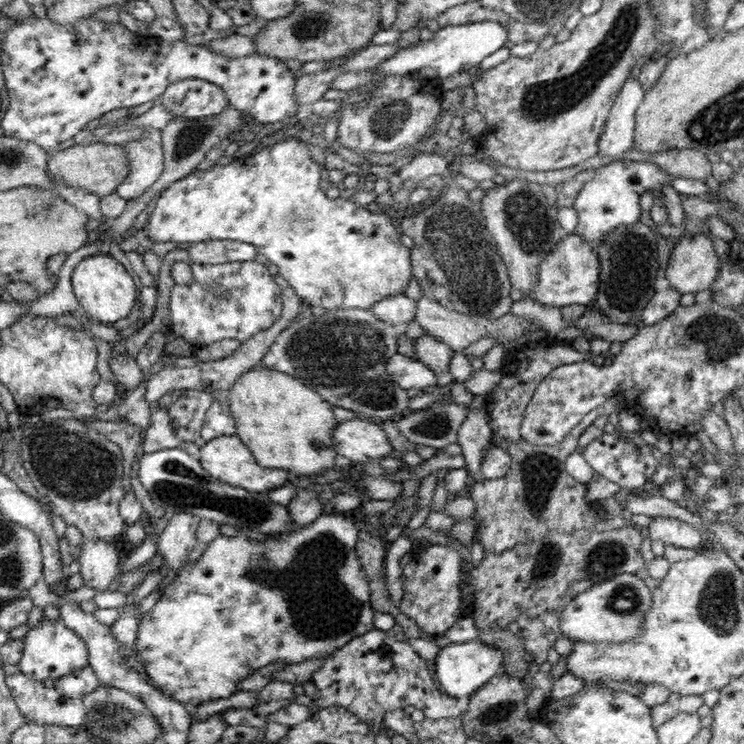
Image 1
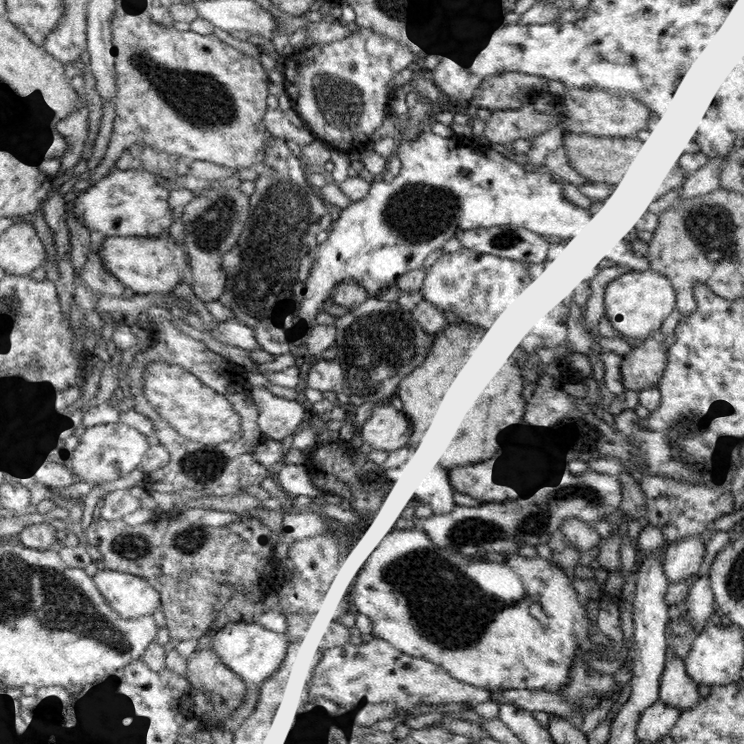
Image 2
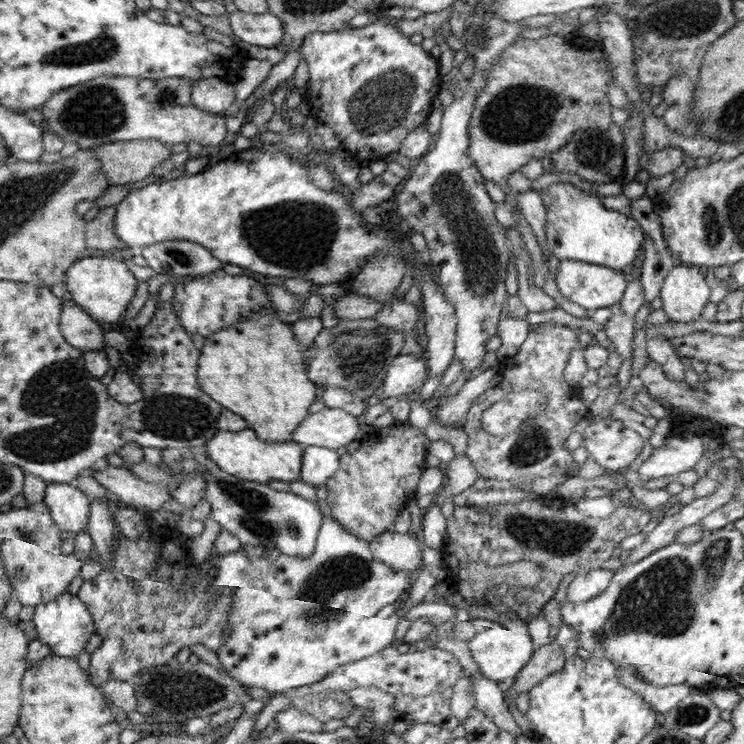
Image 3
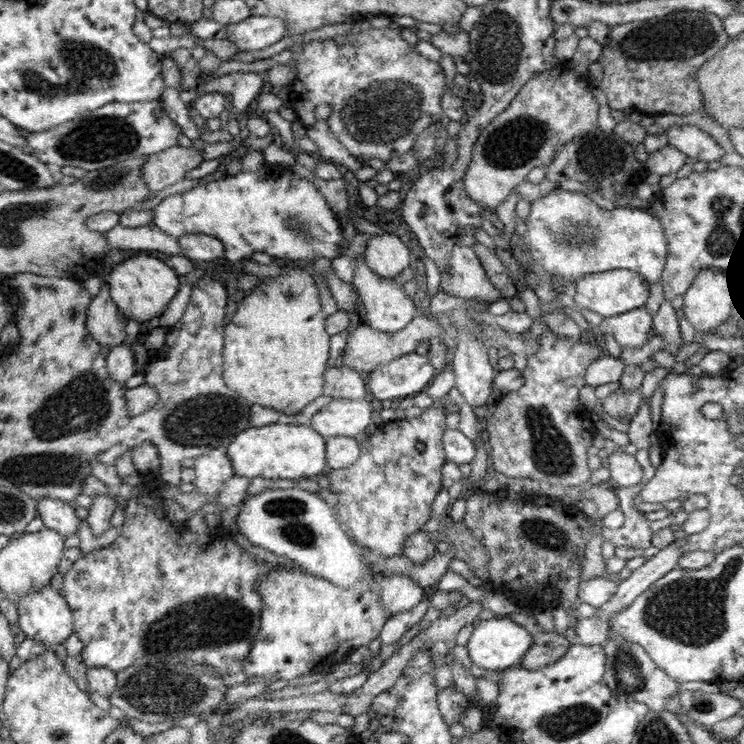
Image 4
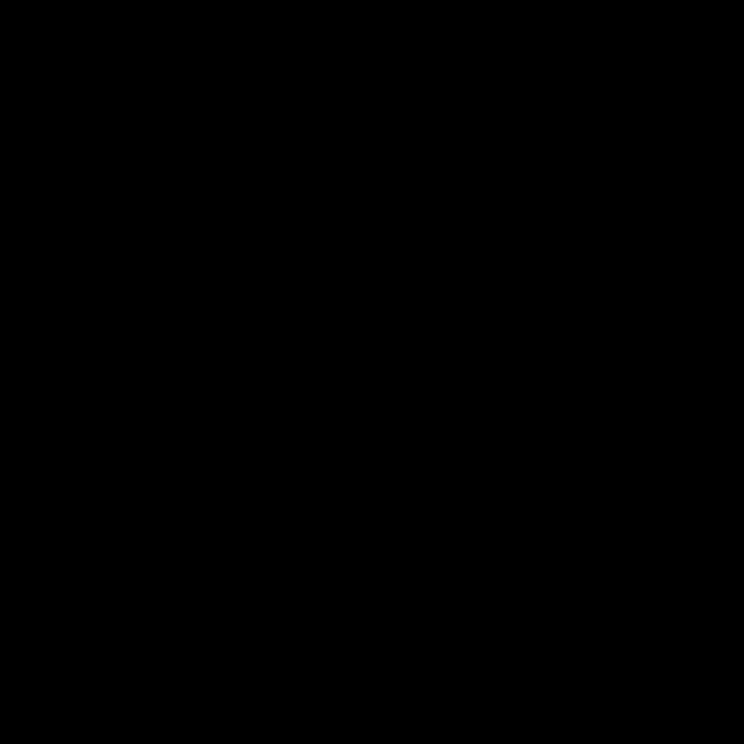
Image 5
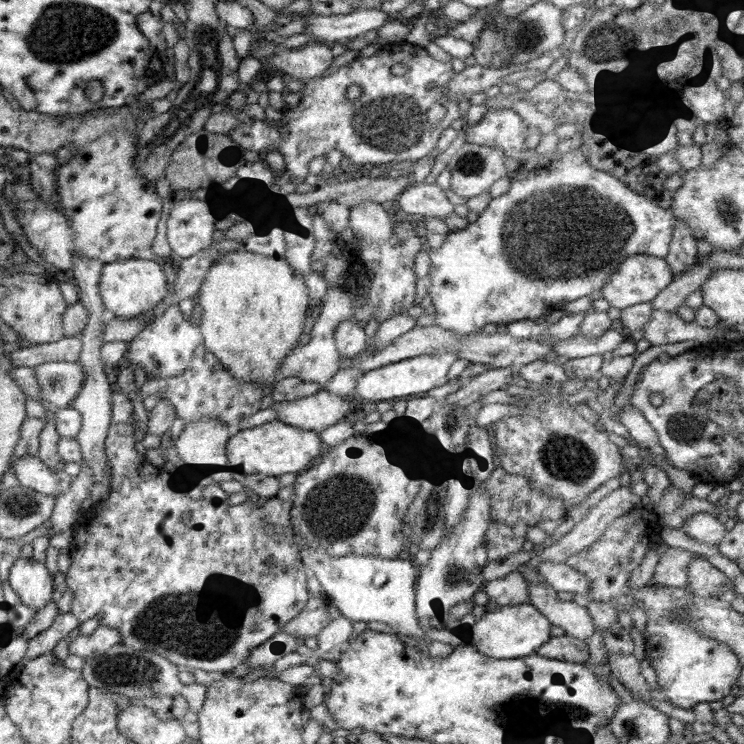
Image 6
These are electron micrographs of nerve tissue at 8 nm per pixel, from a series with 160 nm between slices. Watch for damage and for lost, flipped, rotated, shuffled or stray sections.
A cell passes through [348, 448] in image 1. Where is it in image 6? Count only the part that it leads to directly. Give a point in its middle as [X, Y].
[318, 412]

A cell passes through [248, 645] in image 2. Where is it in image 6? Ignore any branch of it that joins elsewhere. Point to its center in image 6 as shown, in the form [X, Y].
[512, 632]

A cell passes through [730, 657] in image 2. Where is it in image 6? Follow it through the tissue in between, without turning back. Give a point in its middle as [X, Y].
[30, 579]

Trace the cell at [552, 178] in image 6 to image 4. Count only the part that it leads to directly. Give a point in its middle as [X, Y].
[568, 235]

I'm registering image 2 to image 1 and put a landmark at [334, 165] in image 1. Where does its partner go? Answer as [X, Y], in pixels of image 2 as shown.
[387, 152]

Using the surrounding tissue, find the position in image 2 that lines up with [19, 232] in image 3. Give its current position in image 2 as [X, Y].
[711, 253]

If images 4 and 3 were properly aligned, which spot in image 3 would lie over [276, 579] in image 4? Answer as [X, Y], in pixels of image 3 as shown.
[253, 578]

